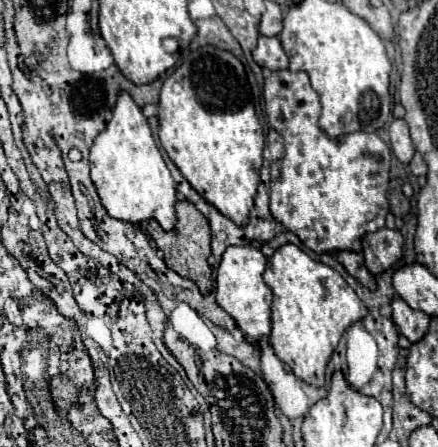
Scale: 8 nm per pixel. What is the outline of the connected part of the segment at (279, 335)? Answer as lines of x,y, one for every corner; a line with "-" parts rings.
285,244
275,250
267,262
263,278
273,292
273,330
269,344
273,346
275,356
285,362
299,380
311,384
313,388
321,388
325,384
327,362
341,336
355,322
367,316
365,304
339,272
313,260
307,252
293,244

